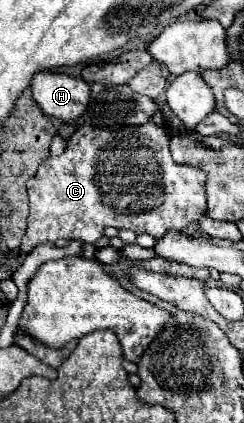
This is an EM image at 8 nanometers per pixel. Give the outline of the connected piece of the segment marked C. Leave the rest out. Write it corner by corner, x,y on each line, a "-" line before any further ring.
153,122
151,124
143,124
139,128
127,128
123,132
111,132
111,130
99,130
99,128
93,128
91,124
83,124
77,128
77,132
73,136
69,136
67,140
67,148
61,156
51,156
47,160
43,160
43,164
39,166
37,174
33,178
27,180
27,192
29,192
29,202
31,202
31,212
29,212
29,218
27,218
27,232
23,236
23,244
21,244
21,250
23,252
31,252
37,244
43,244
43,242
55,242
59,238
79,238
83,242
97,242
101,236
103,236
103,230
107,226
115,226
117,230
121,228
127,228
127,230
133,230
135,234
151,234
153,238
163,238
167,232
181,232
183,228
187,228
191,222
199,220
199,216
205,212
205,172
199,170
199,168
193,168
193,166
185,166
185,164
175,164
173,158
171,158
171,152
169,152
169,132
165,128
159,128
155,126

